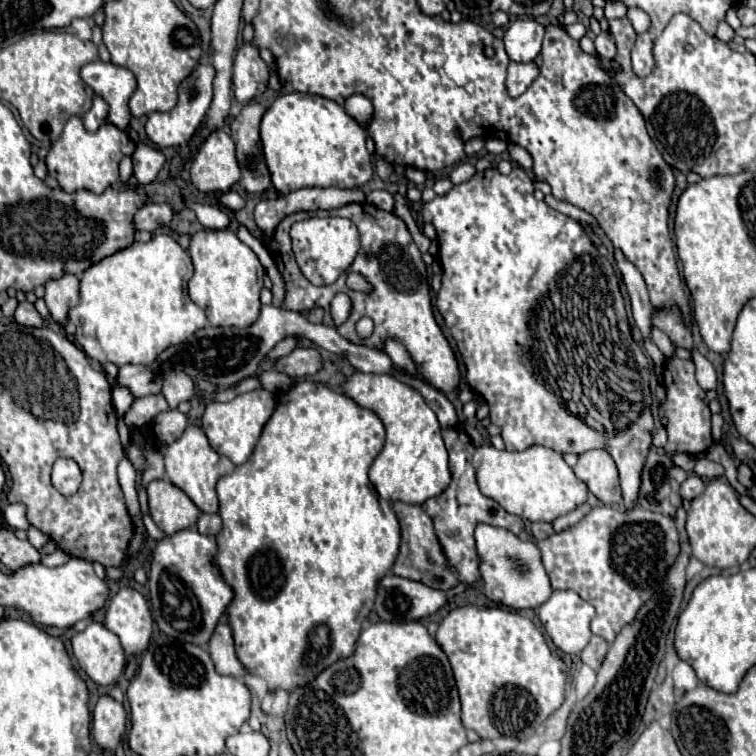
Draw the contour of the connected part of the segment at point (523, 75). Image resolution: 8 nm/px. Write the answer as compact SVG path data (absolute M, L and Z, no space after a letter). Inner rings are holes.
M511 62L507 70L507 80L505 80L509 96L513 98L521 96L531 86L531 82L537 78L537 74L539 74L539 68L535 66L535 62L529 62L529 64Z

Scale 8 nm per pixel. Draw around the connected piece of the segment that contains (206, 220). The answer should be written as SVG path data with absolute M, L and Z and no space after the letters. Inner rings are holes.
M195 204L193 212L197 214L197 220L201 222L201 226L205 228L225 228L229 224L229 216L215 208L215 206L205 206L205 204Z

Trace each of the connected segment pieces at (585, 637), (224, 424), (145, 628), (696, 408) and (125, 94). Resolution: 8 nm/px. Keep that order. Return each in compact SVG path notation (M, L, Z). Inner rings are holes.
M555 590L551 598L539 606L537 616L561 652L579 654L591 638L589 622L595 616L595 608L571 590Z
M257 388L251 392L239 394L231 402L209 402L205 406L205 414L201 418L201 428L207 434L209 444L219 454L227 456L233 464L243 464L251 456L251 452L263 432L263 426L267 424L269 416L275 412L275 408L277 408L275 394L269 390Z
M121 586L105 610L105 626L115 632L127 654L141 654L151 640L153 618L147 600L131 586Z
M675 356L667 358L663 380L665 380L667 394L659 406L659 416L667 420L665 430L669 436L663 450L669 456L675 456L679 452L685 452L691 456L703 454L713 444L713 440L711 440L711 412L709 412L709 406L703 402L705 390L695 380L695 364L691 360L681 360Z
M89 62L81 68L83 82L99 94L109 104L109 122L117 128L127 130L131 112L129 112L129 98L135 92L135 76L127 68L121 68L113 62Z

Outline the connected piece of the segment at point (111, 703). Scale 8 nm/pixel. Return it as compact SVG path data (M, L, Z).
M103 694L93 710L93 738L103 750L115 750L125 732L127 712L121 702Z

